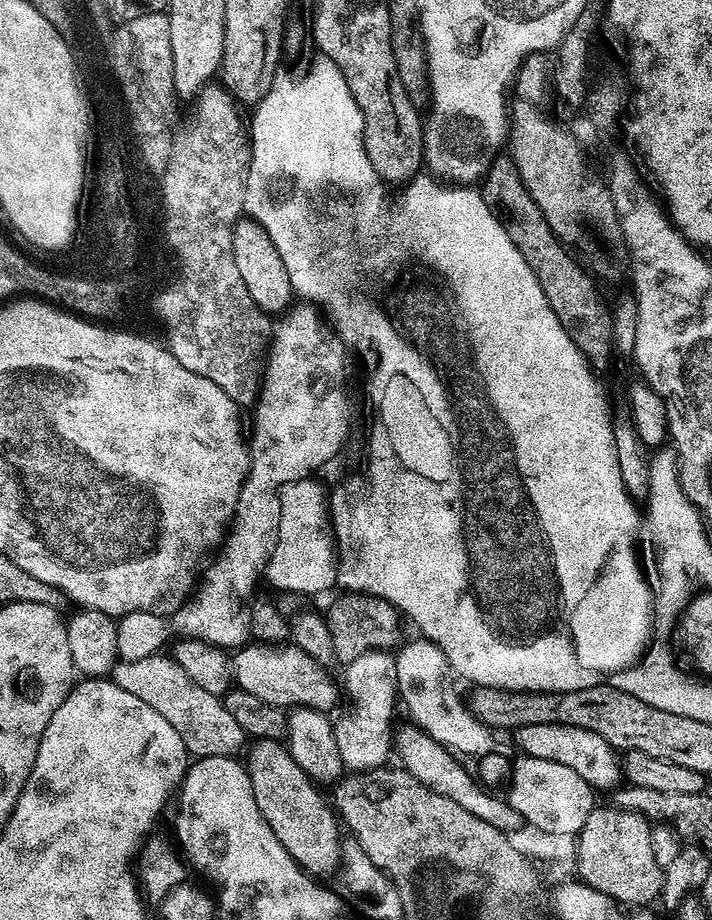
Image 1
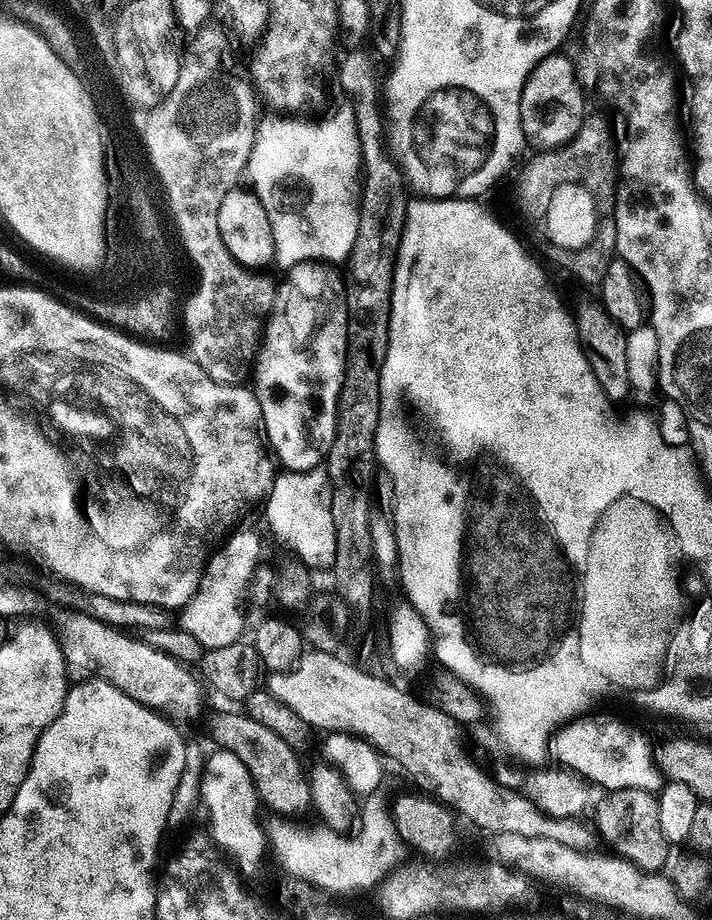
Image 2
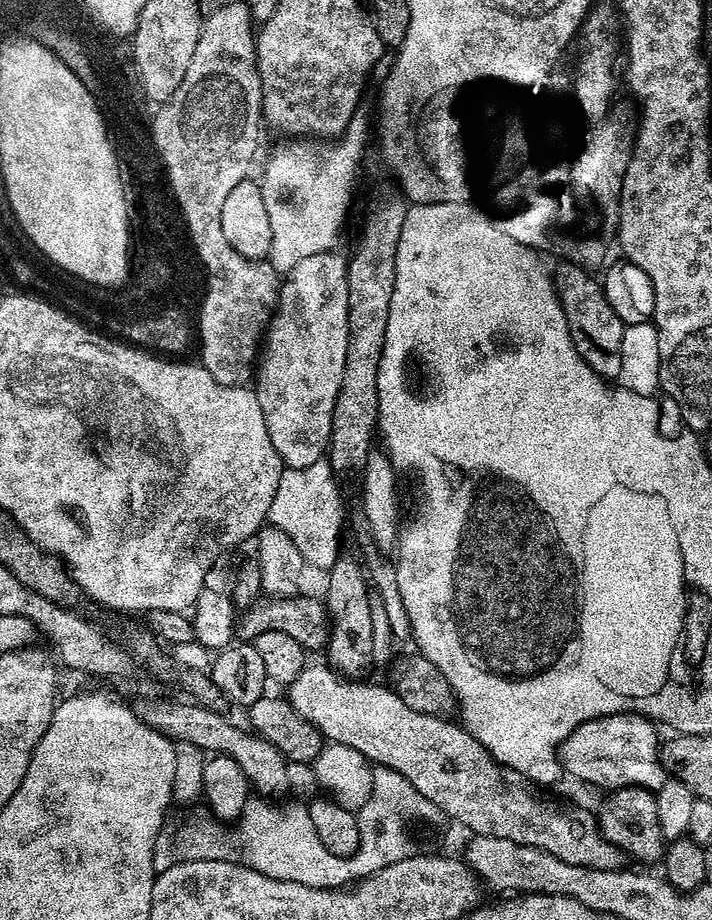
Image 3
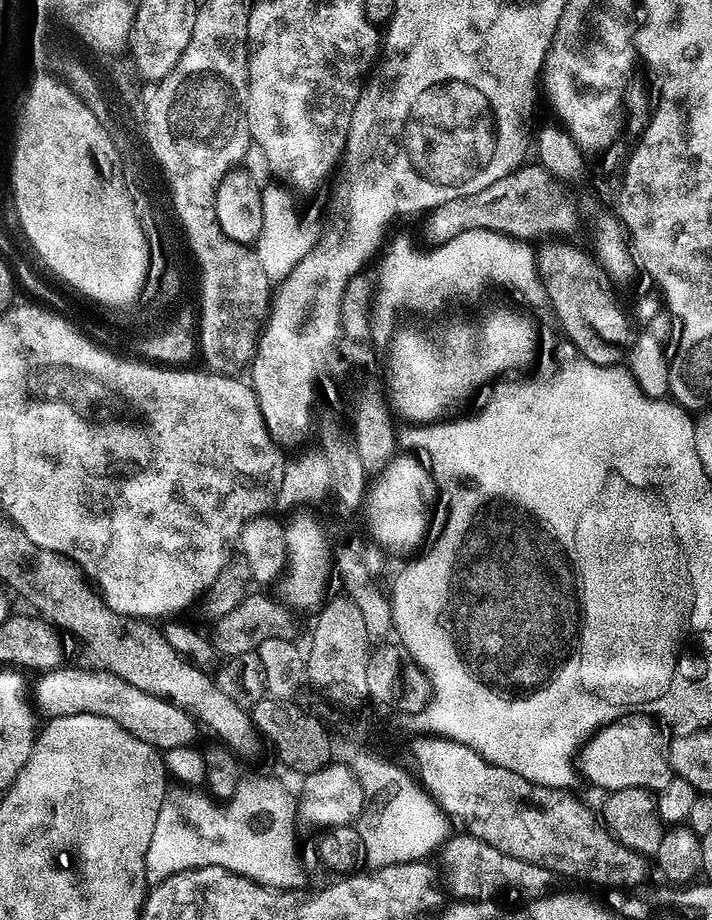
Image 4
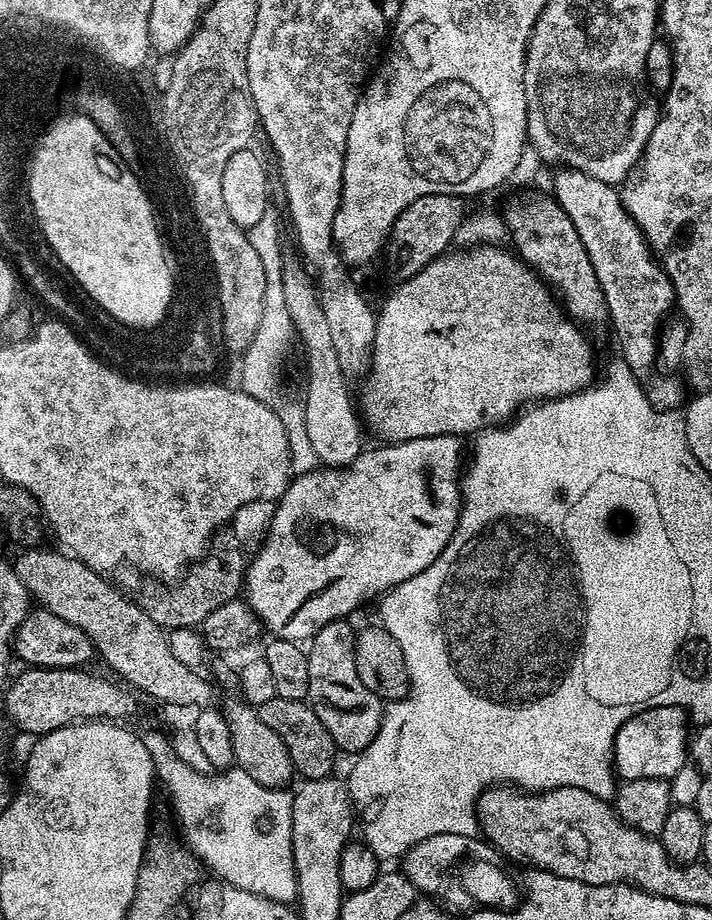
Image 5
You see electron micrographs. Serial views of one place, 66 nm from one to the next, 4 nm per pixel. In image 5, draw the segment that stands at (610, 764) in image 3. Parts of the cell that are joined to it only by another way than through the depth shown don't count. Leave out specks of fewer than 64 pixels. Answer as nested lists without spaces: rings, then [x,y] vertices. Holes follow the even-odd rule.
[[[676,706],[645,707],[634,718],[624,721],[612,747],[614,772],[621,781],[650,778],[671,781],[690,756],[690,717],[685,709]]]

